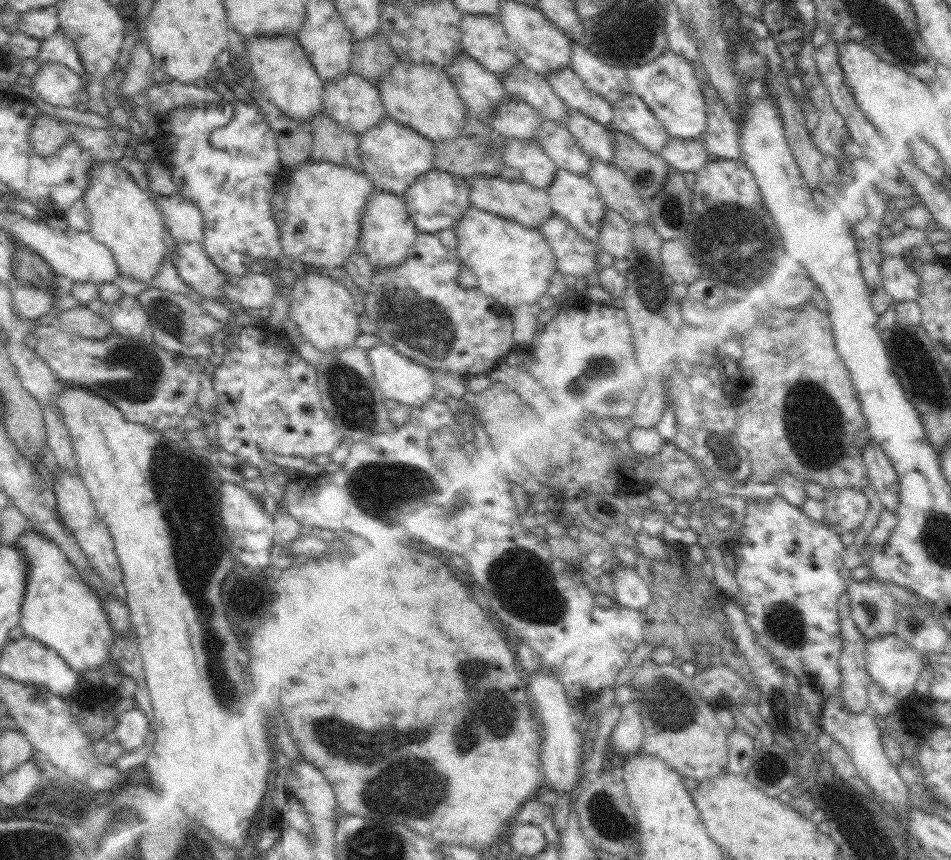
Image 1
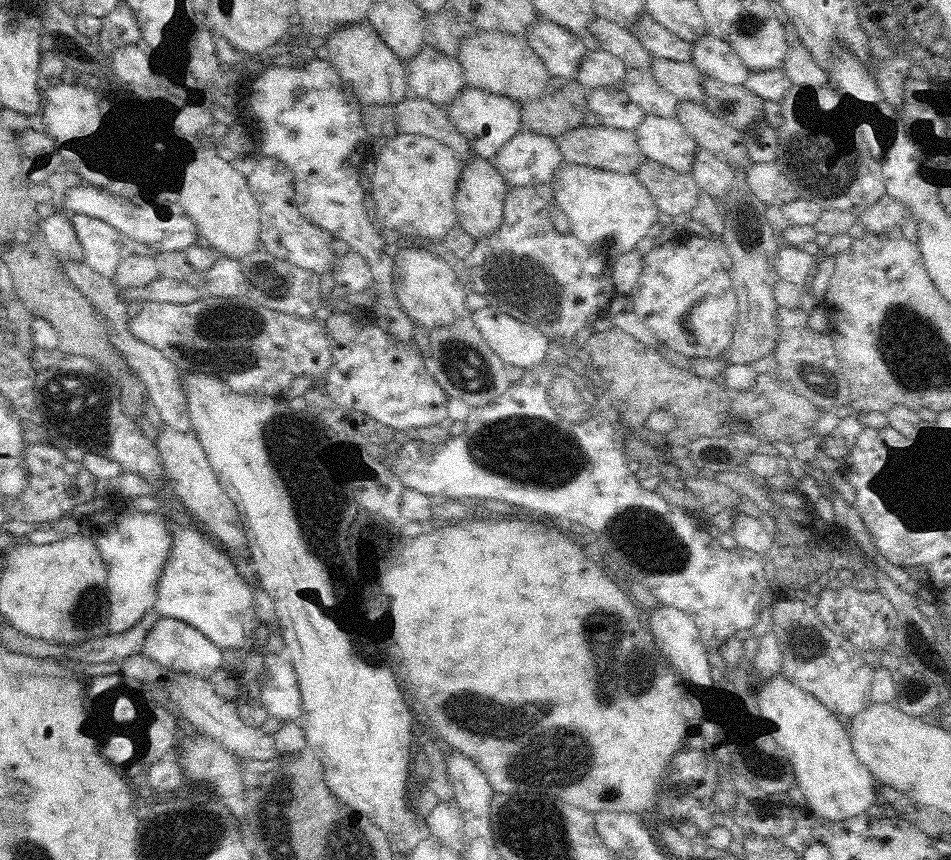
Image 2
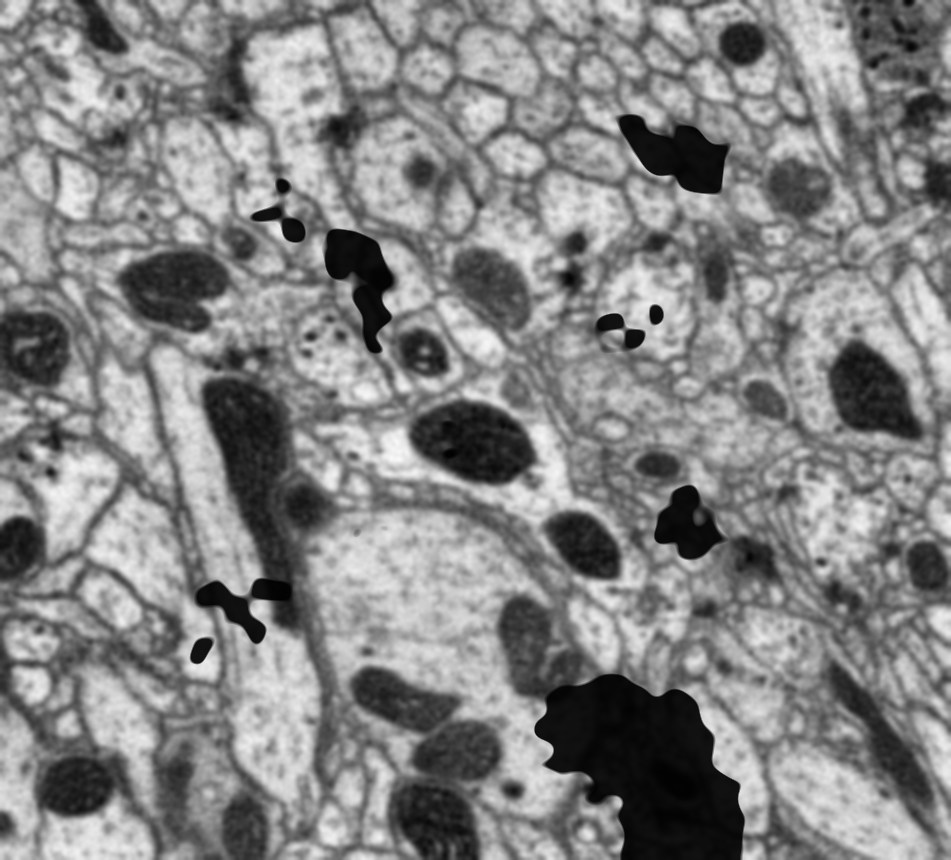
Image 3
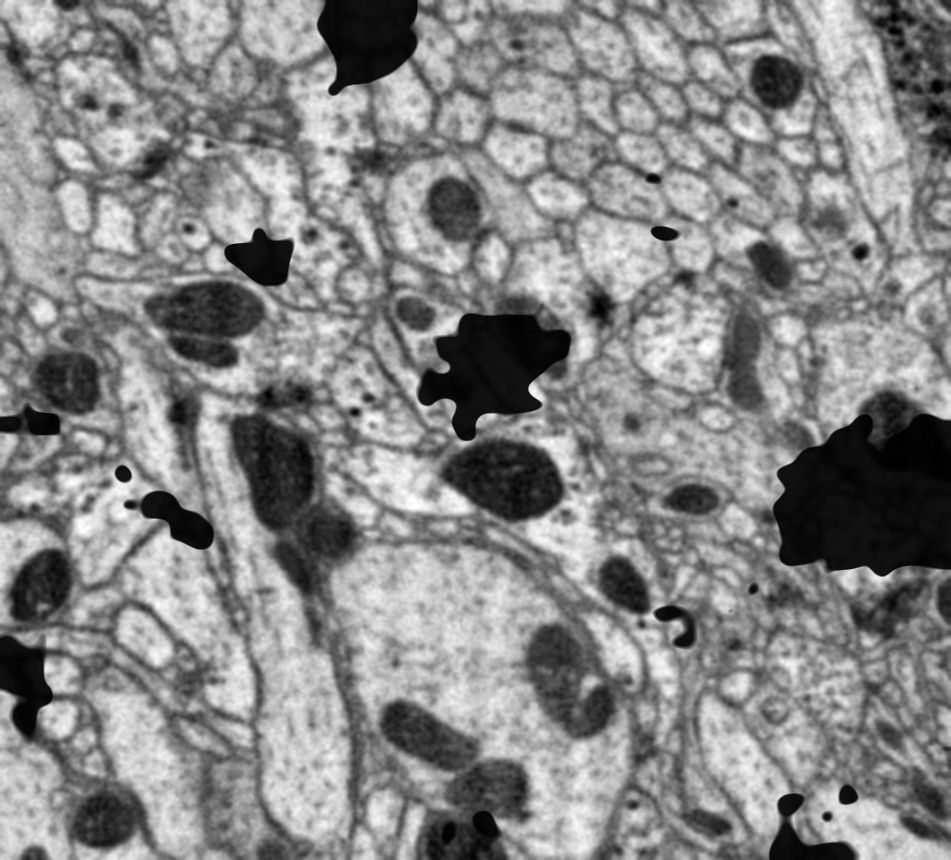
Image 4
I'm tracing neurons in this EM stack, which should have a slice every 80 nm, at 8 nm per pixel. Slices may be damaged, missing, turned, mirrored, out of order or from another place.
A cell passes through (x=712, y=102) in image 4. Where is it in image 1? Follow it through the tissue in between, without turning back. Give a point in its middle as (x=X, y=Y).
(x=569, y=87)

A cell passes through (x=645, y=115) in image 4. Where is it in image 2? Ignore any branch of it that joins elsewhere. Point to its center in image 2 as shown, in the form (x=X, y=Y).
(x=599, y=69)

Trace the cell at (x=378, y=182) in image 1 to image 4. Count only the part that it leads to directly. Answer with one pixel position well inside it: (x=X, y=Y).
(x=518, y=154)

